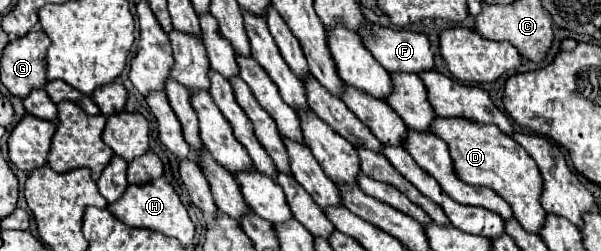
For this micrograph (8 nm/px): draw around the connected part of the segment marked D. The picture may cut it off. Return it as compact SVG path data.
M436 117L432 123L432 133L444 139L450 147L456 175L470 183L494 189L502 199L506 199L514 211L514 217L528 233L540 233L546 221L546 211L542 209L542 175L534 165L534 159L518 145L512 137L500 133L494 125L474 125L466 119L442 119Z

